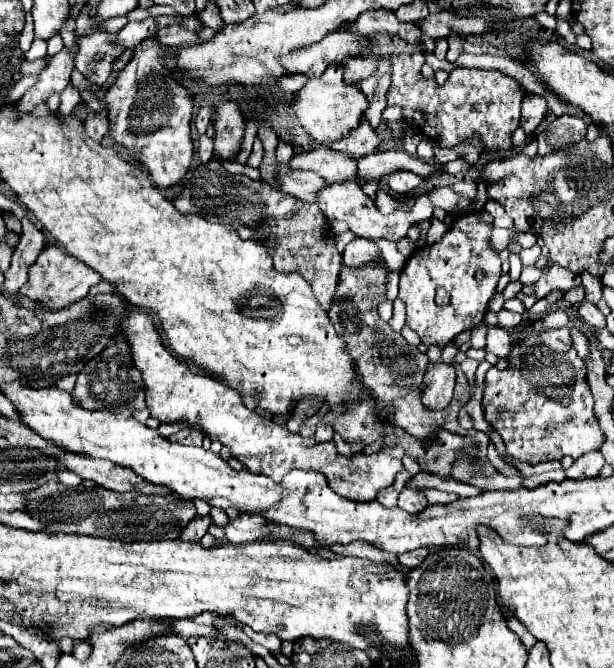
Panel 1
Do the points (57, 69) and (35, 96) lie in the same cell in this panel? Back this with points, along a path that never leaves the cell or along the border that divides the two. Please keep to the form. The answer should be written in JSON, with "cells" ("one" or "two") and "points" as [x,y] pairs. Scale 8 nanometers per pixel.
{"cells":"one","points":[[47,82]]}

